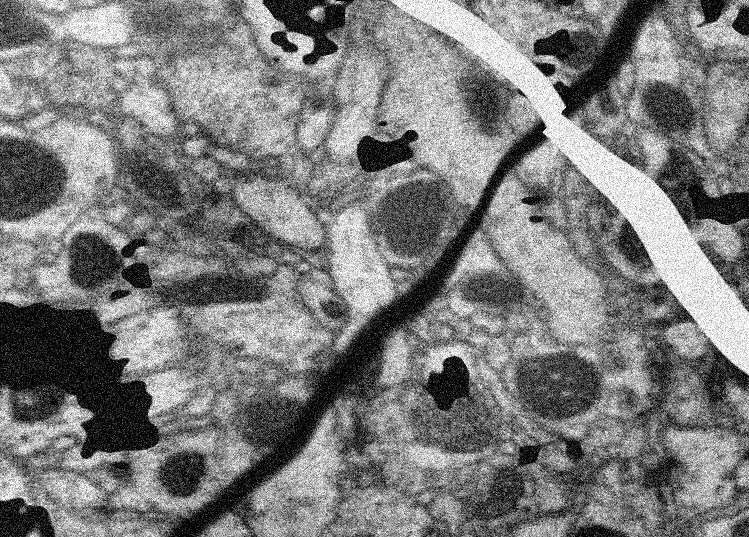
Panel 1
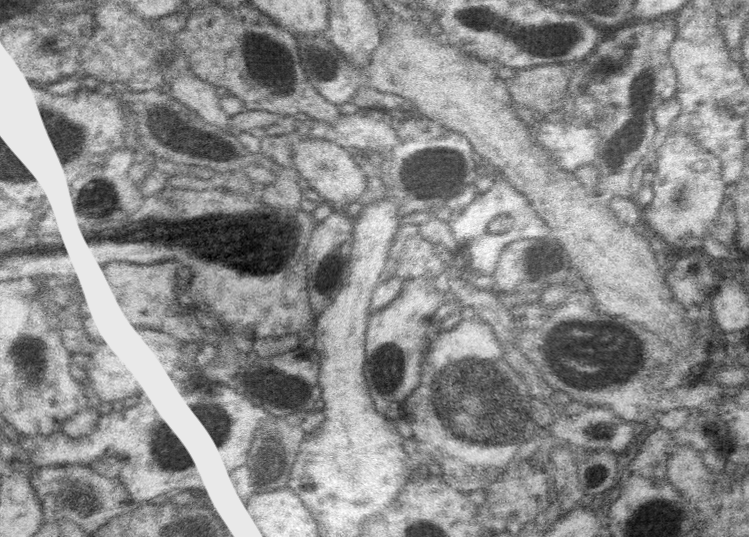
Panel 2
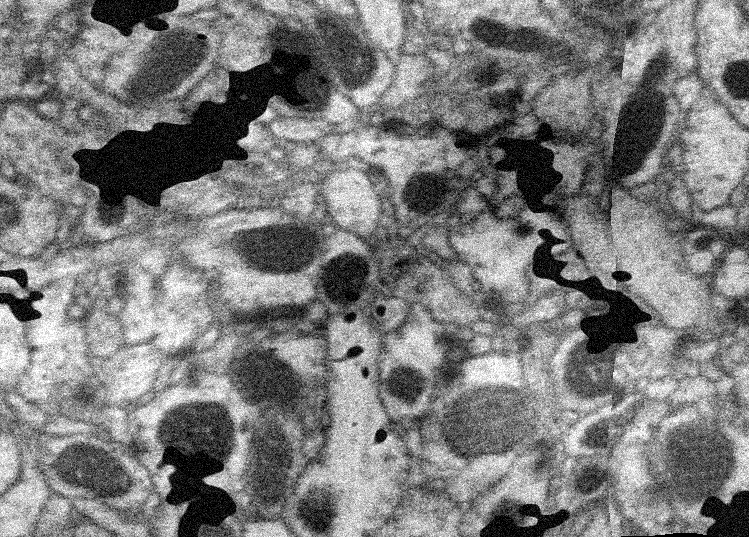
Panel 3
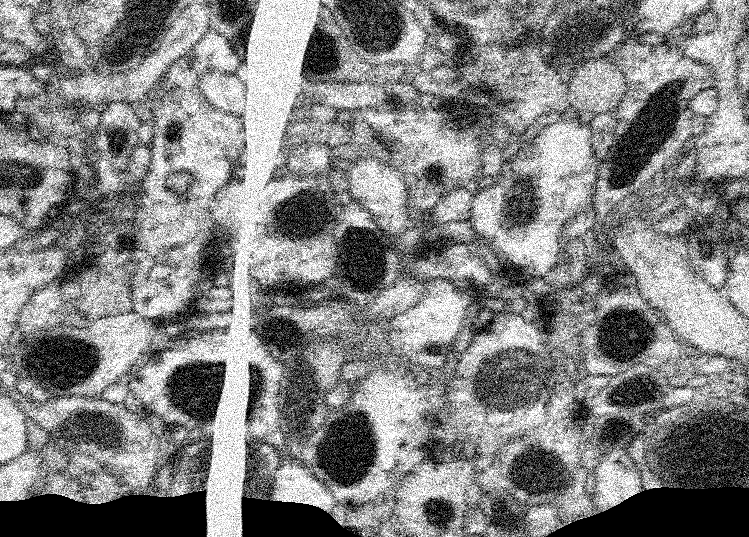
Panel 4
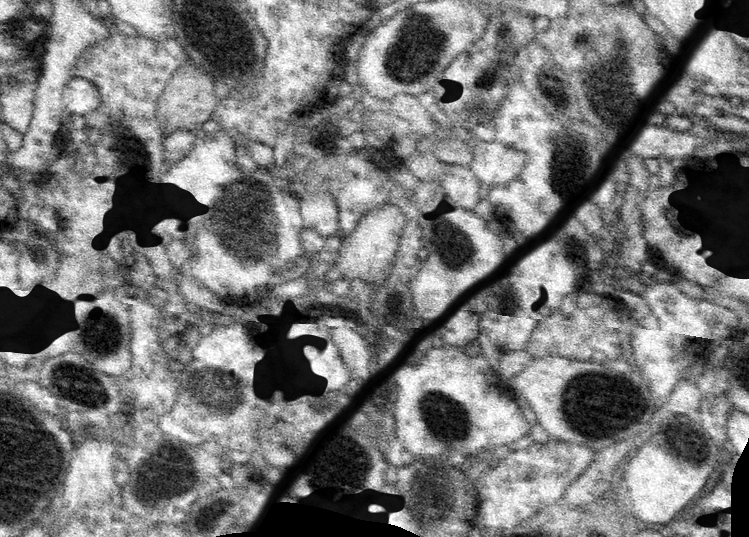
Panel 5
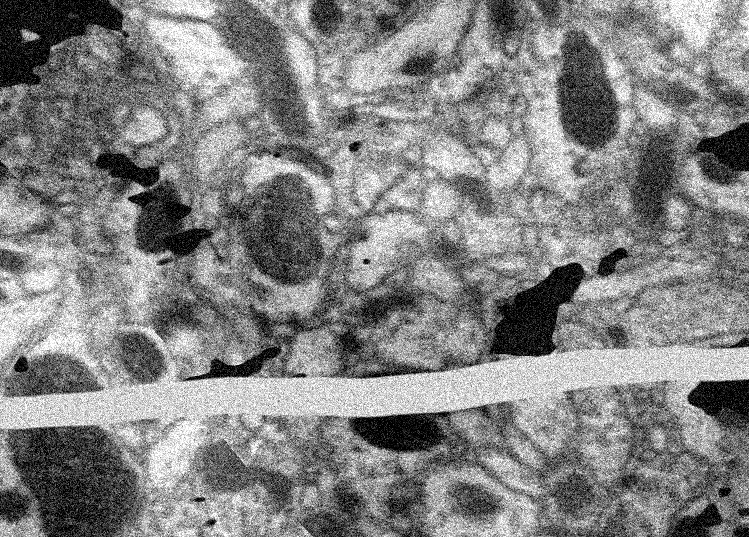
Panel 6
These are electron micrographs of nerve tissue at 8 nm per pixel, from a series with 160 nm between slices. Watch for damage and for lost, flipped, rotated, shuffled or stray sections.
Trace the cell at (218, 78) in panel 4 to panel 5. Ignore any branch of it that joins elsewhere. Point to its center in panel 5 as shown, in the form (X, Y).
(492, 164)

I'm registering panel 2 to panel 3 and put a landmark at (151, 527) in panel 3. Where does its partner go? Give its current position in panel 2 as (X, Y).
(135, 534)

